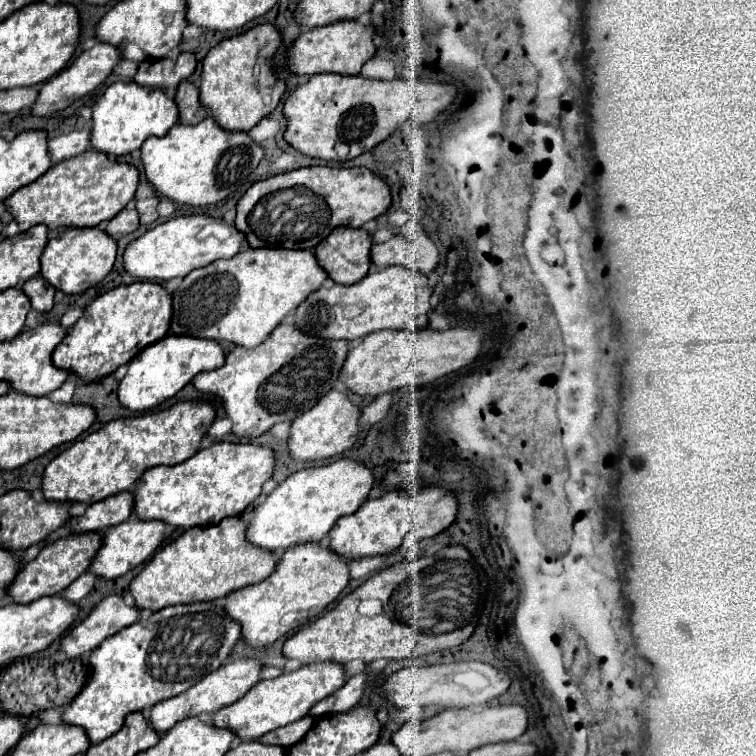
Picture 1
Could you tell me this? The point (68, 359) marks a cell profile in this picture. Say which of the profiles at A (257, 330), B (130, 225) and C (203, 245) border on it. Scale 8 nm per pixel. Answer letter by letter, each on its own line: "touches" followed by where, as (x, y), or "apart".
A: touches (171, 314)
B: apart
C: touches (149, 282)

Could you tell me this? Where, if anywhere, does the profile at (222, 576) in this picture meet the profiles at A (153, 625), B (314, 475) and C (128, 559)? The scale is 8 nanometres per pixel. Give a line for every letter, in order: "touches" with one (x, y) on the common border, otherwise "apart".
A: touches (186, 603)
B: touches (256, 546)
C: touches (153, 554)

